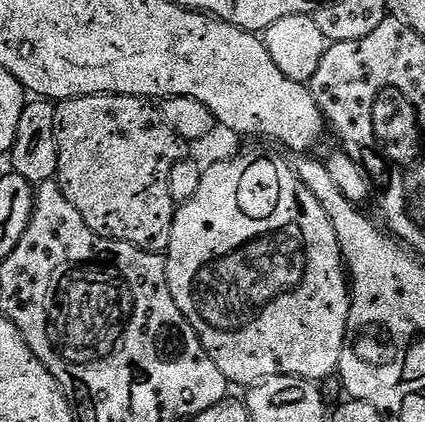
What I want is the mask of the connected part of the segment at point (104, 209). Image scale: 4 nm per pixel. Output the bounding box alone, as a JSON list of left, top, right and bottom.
[55,96,188,253]

